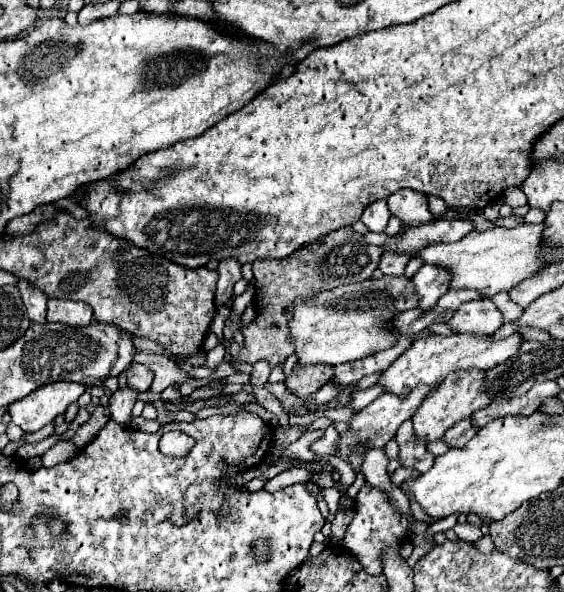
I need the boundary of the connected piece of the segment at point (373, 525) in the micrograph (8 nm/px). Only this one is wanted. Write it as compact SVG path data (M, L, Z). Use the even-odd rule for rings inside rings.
M368 483L359 490L355 502L356 514L346 530L343 546L362 562L368 574L380 574L382 572L380 554L390 546L400 546L408 538L408 522L398 512L394 512L386 492Z

